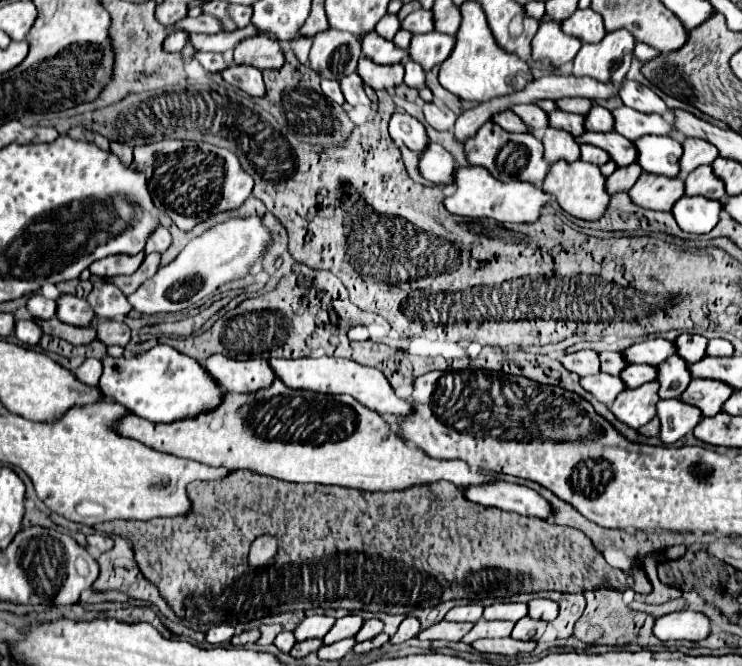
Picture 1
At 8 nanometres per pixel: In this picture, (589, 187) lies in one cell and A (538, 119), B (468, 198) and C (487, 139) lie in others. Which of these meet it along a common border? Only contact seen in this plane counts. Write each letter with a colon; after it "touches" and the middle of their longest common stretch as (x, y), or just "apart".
A: apart
B: touches (546, 192)
C: touches (545, 175)

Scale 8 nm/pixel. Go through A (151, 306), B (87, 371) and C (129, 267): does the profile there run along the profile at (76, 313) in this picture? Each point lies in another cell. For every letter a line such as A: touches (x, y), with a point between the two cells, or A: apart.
A: apart
B: apart
C: apart

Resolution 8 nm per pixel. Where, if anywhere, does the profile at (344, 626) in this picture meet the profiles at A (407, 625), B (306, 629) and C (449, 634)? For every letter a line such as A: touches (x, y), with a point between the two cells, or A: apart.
A: apart
B: touches (329, 629)
C: apart

